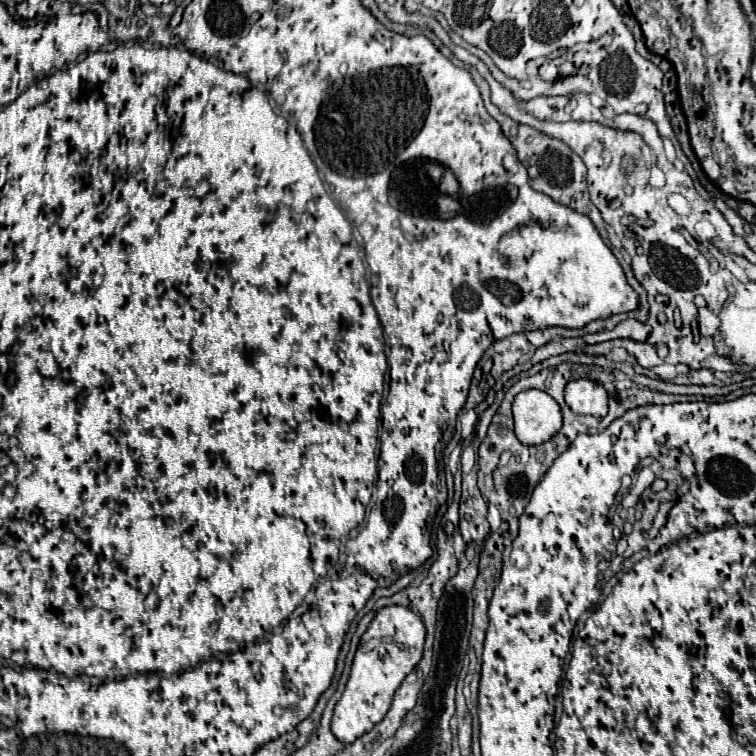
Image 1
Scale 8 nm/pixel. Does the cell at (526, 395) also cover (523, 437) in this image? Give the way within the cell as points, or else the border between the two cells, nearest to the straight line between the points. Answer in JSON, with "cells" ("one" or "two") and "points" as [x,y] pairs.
{"cells":"one","points":[[521,416]]}

